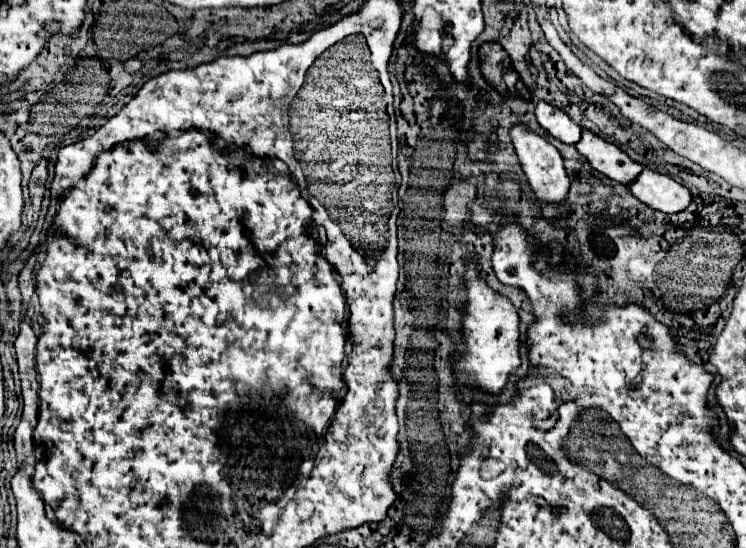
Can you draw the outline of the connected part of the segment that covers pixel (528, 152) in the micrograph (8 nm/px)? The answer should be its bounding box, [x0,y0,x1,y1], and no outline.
[511,122,569,204]

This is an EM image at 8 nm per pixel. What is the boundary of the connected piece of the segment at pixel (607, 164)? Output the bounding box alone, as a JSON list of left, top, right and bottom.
[575,130,643,184]

